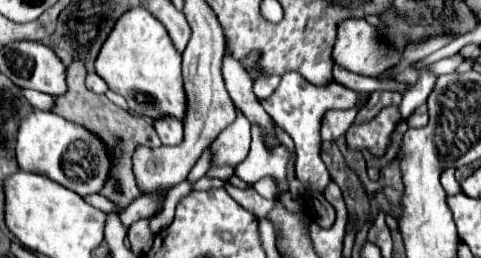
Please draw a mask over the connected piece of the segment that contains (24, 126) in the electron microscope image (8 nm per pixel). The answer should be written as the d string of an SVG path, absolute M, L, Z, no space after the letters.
M34 111L30 117L26 117L20 123L20 131L18 131L18 145L16 145L16 159L22 171L32 171L38 175L44 175L72 191L76 191L78 195L90 195L82 191L82 181L72 181L70 177L66 177L64 173L64 153L68 151L68 145L74 141L86 141L90 145L96 145L96 141L100 141L100 137L96 137L92 131L80 127L78 123L72 123L68 119L64 119L62 115L56 115L54 111Z

